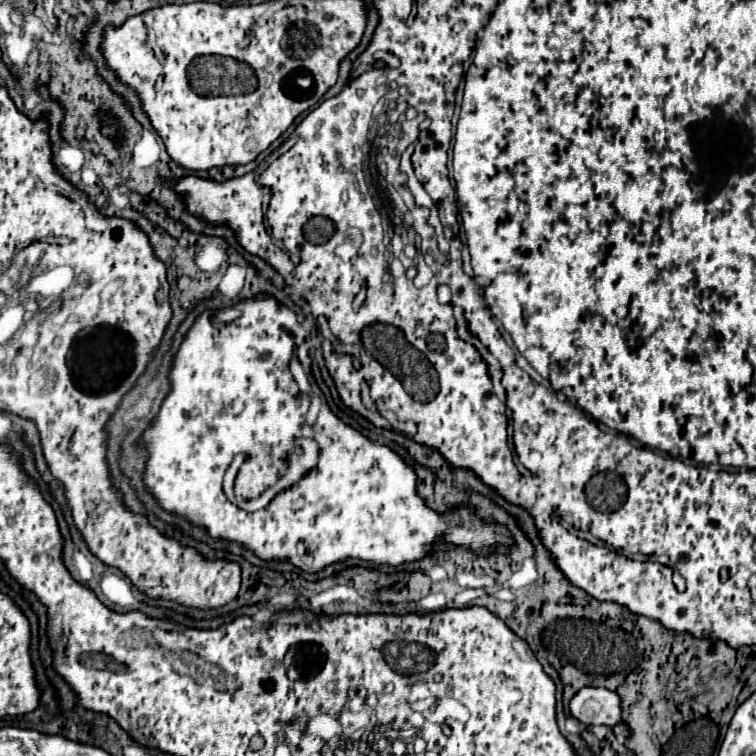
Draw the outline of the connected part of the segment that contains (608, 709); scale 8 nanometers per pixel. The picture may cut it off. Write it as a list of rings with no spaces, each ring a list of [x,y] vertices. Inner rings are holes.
[[[582,687],[570,699],[570,713],[584,725],[606,725],[616,737],[630,739],[632,729],[622,719],[622,699],[606,687]]]

